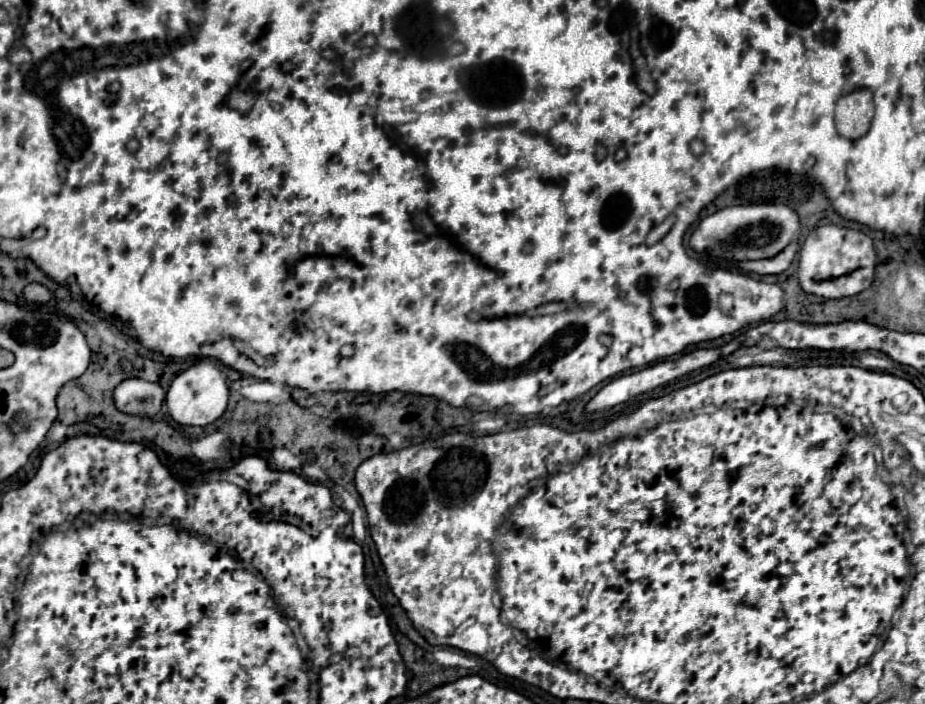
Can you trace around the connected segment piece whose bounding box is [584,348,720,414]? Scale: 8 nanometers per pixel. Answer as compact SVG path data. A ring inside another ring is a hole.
M700 348L700 350L692 350L692 352L684 354L684 356L680 356L680 358L676 358L676 360L662 360L662 362L656 362L656 364L644 368L644 370L618 376L618 378L614 378L610 384L606 384L606 386L584 406L584 412L588 414L588 412L608 410L608 408L614 408L614 406L618 406L618 404L624 404L624 402L628 402L628 400L634 398L634 396L646 394L646 392L650 392L650 390L654 390L654 388L658 388L658 386L664 386L664 384L668 384L668 382L672 382L672 380L676 380L676 378L680 378L680 376L684 376L684 374L688 374L688 372L692 372L692 370L698 370L698 368L702 368L702 366L708 366L708 364L716 362L718 356L720 356L720 350L714 350L714 348L710 348L710 350L706 348L706 350L704 350L704 348Z

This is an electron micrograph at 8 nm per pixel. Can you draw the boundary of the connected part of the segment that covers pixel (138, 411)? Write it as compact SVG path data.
M132 378L124 380L124 384L114 390L114 404L124 414L152 418L160 412L164 396L166 394L160 384Z

